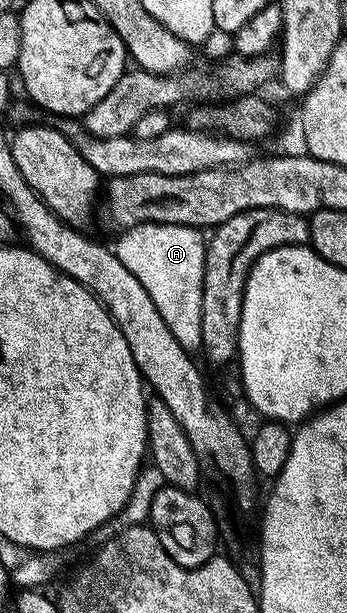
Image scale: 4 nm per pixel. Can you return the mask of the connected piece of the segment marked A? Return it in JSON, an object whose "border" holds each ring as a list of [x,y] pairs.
{"border":[[[135,224],[125,229],[114,251],[126,270],[145,286],[147,294],[158,306],[162,320],[179,344],[189,352],[201,349],[202,282],[205,250],[203,231],[185,224]]]}

